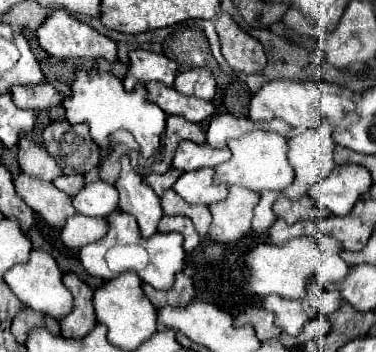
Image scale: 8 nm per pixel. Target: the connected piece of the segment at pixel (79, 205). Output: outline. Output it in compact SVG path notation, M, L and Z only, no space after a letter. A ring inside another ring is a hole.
M99 180L93 184L85 184L85 188L73 198L73 206L79 214L93 218L107 218L111 212L119 208L119 194L115 186Z

